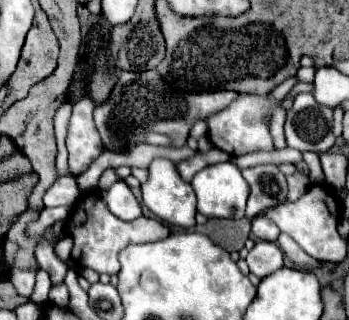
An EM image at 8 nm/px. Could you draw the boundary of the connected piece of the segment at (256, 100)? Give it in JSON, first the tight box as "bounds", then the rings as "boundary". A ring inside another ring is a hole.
{"bounds":[206,94,282,156],"boundary":[[[240,94],[230,106],[226,106],[226,110],[220,110],[206,120],[210,144],[214,148],[228,152],[230,156],[244,156],[244,154],[252,154],[260,150],[266,150],[266,152],[274,150],[274,142],[268,132],[272,106],[282,106],[282,100],[276,100],[272,94],[264,94],[264,96]]]}

